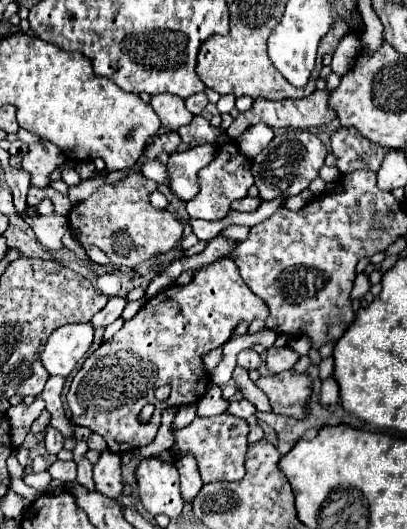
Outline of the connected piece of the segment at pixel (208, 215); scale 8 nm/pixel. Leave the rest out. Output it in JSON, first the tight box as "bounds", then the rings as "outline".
{"bounds":[186,141,254,221],"outline":[[[234,141],[224,143],[218,147],[218,153],[202,173],[198,173],[200,179],[200,193],[186,203],[186,211],[194,219],[204,219],[204,221],[218,221],[224,219],[230,213],[230,205],[236,199],[242,199],[248,195],[248,189],[254,185],[254,177],[250,173],[250,159],[246,159]]]}

